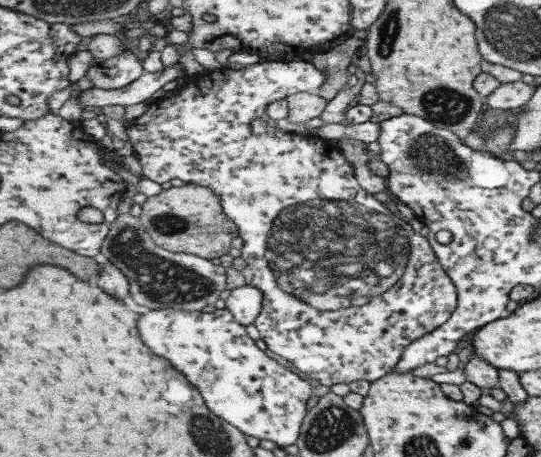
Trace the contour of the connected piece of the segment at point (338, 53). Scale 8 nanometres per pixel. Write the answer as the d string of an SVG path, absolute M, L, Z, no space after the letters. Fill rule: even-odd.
M370 27L368 29L357 29L351 32L349 38L342 42L341 46L336 45L333 49L327 52L319 52L313 56L311 61L326 73L327 83L318 90L316 93L325 98L327 102L331 102L347 85L347 80L350 75L347 73L347 67L351 65L351 56L355 55L357 51L368 43L368 35Z

